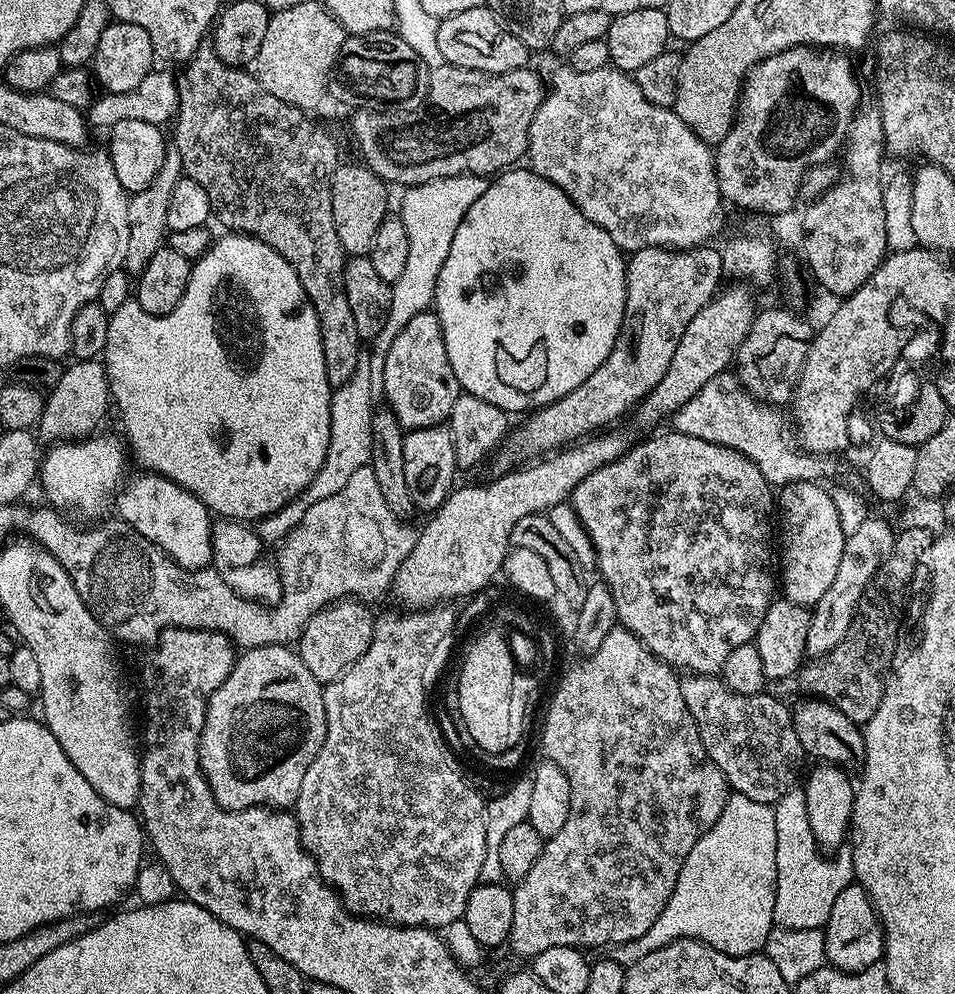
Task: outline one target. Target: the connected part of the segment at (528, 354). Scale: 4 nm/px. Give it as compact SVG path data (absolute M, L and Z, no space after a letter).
M513 166L497 175L488 185L488 189L466 210L466 218L458 222L458 230L454 230L454 242L450 242L450 254L446 254L446 262L442 262L442 270L438 274L436 283L436 298L434 311L440 319L442 334L446 338L446 354L450 354L450 366L454 366L454 374L458 378L461 389L467 395L477 396L486 402L494 402L502 411L509 414L515 412L531 413L538 408L544 408L547 404L553 404L558 398L570 394L614 350L616 339L620 336L620 330L624 327L624 303L626 302L626 256L620 251L620 247L586 214L574 206L572 199L561 188L554 186L546 178L542 178L533 172L528 166Z

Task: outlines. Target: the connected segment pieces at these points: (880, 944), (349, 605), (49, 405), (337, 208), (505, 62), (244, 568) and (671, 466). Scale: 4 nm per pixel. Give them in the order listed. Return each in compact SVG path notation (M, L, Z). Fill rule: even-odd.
M858 883L847 884L834 898L830 918L824 923L825 954L827 963L839 972L865 972L870 966L881 963L884 955L884 928L876 916L866 890Z
M355 598L338 600L334 604L328 604L310 622L306 622L304 632L298 641L298 651L302 662L306 662L306 670L314 674L323 685L332 683L347 670L351 664L366 650L372 641L372 635L376 632L376 620L367 603Z
M73 359L72 365L65 367L56 385L47 393L44 409L38 423L38 432L48 442L60 442L65 438L87 438L97 431L104 420L108 408L110 412L110 393L108 375L103 359Z
M362 162L356 164L341 163L334 170L332 175L332 209L334 210L334 230L338 234L338 242L342 242L345 253L348 256L367 256L372 249L374 234L378 231L378 226L382 226L385 216L389 215L388 191L389 185L380 179L378 174L374 174Z
M481 6L474 10L462 10L453 16L446 16L440 20L438 34L434 38L435 51L441 61L453 64L466 70L478 70L490 74L502 74L510 70L529 67L530 49L510 30L500 23L496 13L489 10L487 6Z
M220 518L212 526L212 564L216 572L225 582L247 600L255 600L265 606L272 606L283 597L284 585L280 582L280 570L275 559L268 557L265 541L260 539L260 533L255 527L239 520Z
M669 430L661 436L652 436L641 444L633 443L614 462L594 470L594 474L586 474L586 478L582 478L582 482L578 482L572 492L571 504L581 526L592 539L596 564L600 567L599 579L614 594L617 621L631 630L662 663L669 664L674 670L685 668L683 671L688 674L716 674L719 673L722 662L726 662L726 657L735 648L755 641L758 626L762 626L762 618L766 618L766 610L777 595L778 572L774 567L774 552L772 556L774 492L762 470L758 470L758 466L754 466L754 462L750 462L746 454L718 446L714 442L706 442L706 438L694 438L690 434Z

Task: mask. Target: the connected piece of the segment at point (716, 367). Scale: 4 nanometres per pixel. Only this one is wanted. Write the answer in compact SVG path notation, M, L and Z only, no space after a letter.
M732 282L729 285L729 288L721 287L712 301L694 314L690 326L686 326L674 350L674 358L670 358L670 366L666 366L666 374L662 374L662 382L658 382L652 393L641 401L638 413L642 423L654 424L662 416L671 417L694 398L710 378L729 371L758 311L758 303L752 297L753 289L747 283Z

